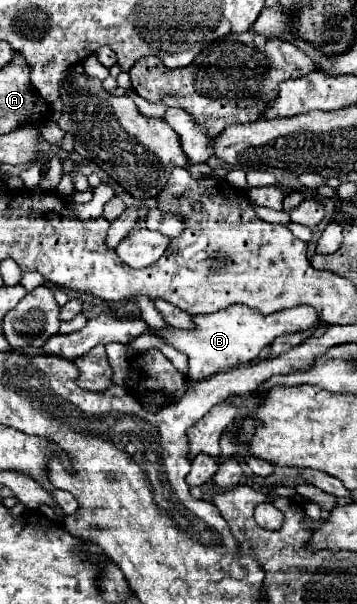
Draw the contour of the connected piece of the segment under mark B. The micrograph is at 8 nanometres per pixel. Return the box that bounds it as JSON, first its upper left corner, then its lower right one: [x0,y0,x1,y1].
[159,305,319,381]

